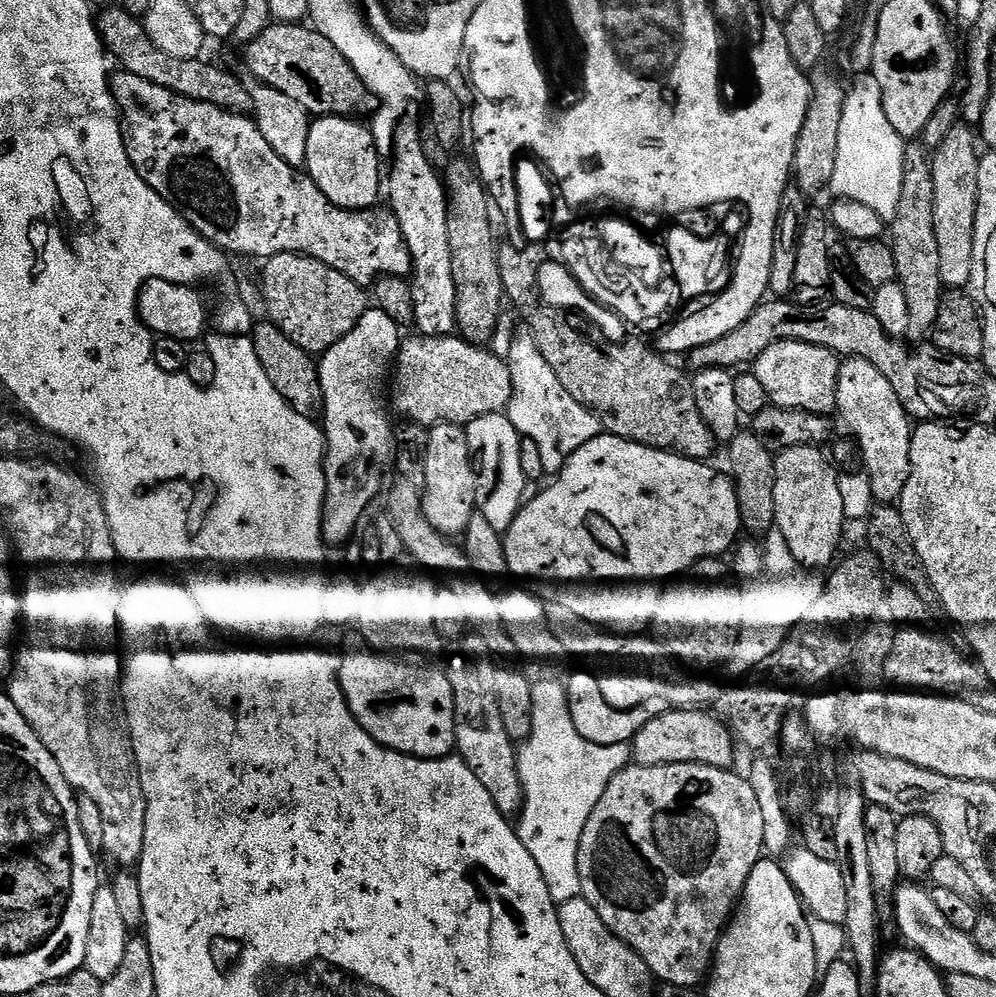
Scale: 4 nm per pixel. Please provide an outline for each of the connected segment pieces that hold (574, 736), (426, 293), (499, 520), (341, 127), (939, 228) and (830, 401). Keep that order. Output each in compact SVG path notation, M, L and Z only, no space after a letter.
M536 680L532 686L532 729L519 745L516 765L524 791L524 806L518 817L522 846L538 862L542 878L557 904L581 899L582 878L578 878L580 835L606 786L632 760L628 744L602 746L582 738L570 718L563 683Z
M405 118L396 126L392 135L392 169L386 172L387 203L398 218L398 226L402 226L402 238L410 250L412 271L410 283L414 294L414 328L425 336L452 334L456 327L456 287L454 286L454 266L450 266L450 230L448 229L448 194L444 187L441 173L436 172L428 152L424 149L424 140L420 137L420 128L411 118Z
M499 412L476 416L465 427L465 432L476 476L477 511L492 527L507 530L522 507L524 490L528 483L522 464L524 444L521 434L514 430L507 415Z
M342 116L317 117L308 128L305 167L307 175L332 204L352 211L367 211L379 201L378 194L382 192L381 157L371 129L354 121Z
M957 126L942 138L931 157L934 174L934 234L938 234L938 255L942 257L942 282L945 289L964 290L970 285L974 266L974 226L978 202L978 136L971 127Z
M779 340L770 345L754 362L754 373L767 399L778 408L797 408L807 412L828 414L836 407L839 368L842 360L837 353L820 345L801 340Z

